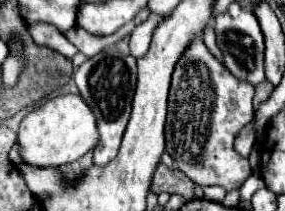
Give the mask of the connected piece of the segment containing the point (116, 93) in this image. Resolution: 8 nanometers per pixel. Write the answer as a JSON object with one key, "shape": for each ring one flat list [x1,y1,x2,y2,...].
{"shape":[[103,50,99,54,95,54,93,58,89,58,83,66,79,66,79,70,73,74,73,78,79,88,79,94,85,98,85,102,93,110,99,132,101,132,101,144,93,152,93,164,105,166,113,160,113,156,117,156,125,126,129,122,131,100,133,100,135,82,137,82,135,58,131,54,123,54,119,50]]}

